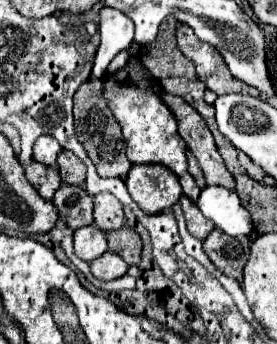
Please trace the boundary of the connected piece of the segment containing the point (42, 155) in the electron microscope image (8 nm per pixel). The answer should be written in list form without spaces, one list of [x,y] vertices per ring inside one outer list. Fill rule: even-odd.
[[[41,136],[33,146],[33,160],[53,166],[57,162],[59,152],[61,152],[61,146],[53,136]]]

